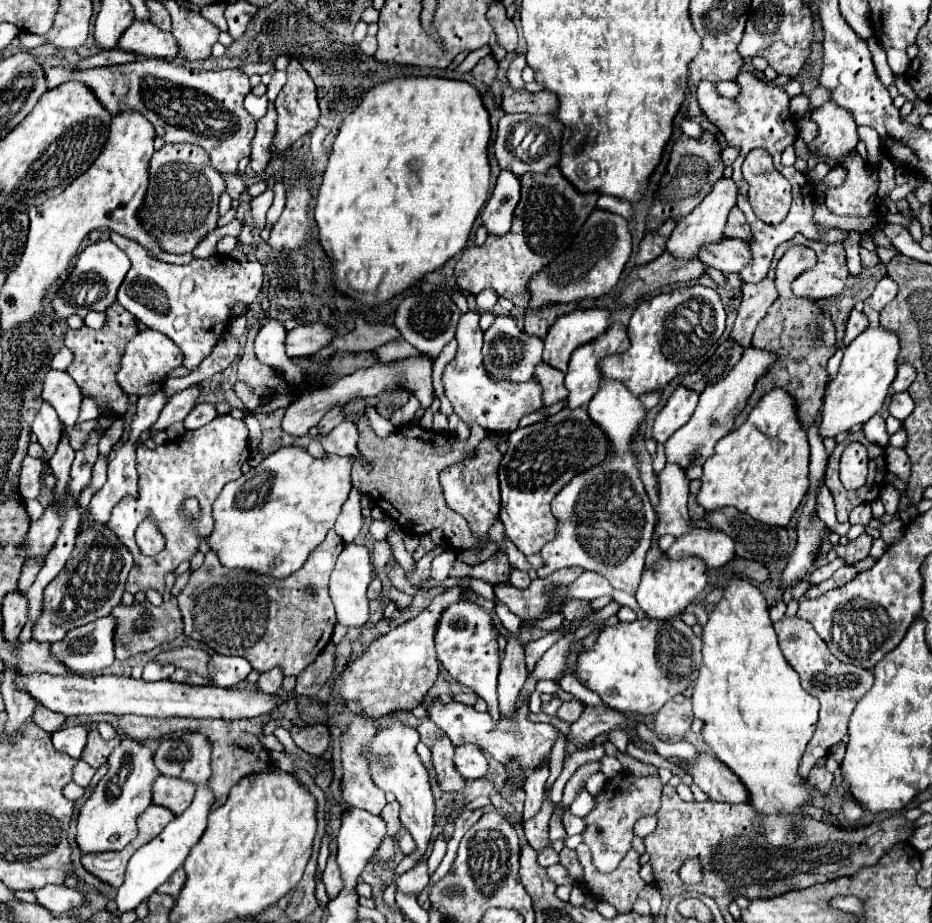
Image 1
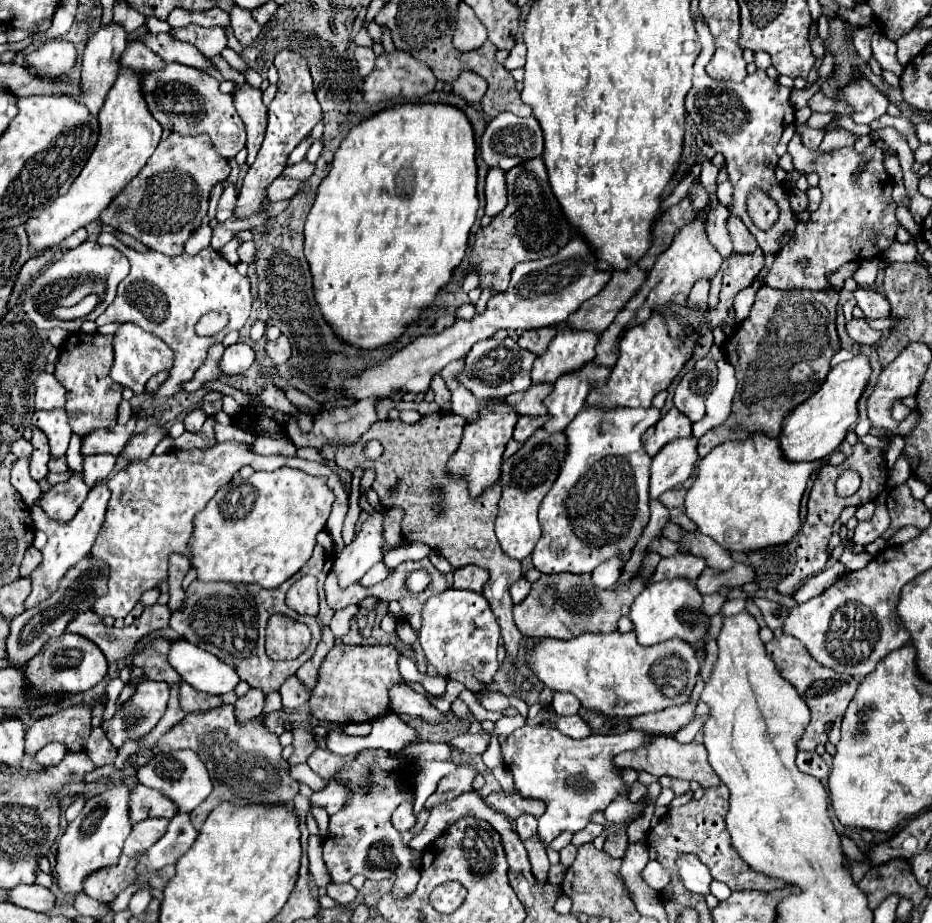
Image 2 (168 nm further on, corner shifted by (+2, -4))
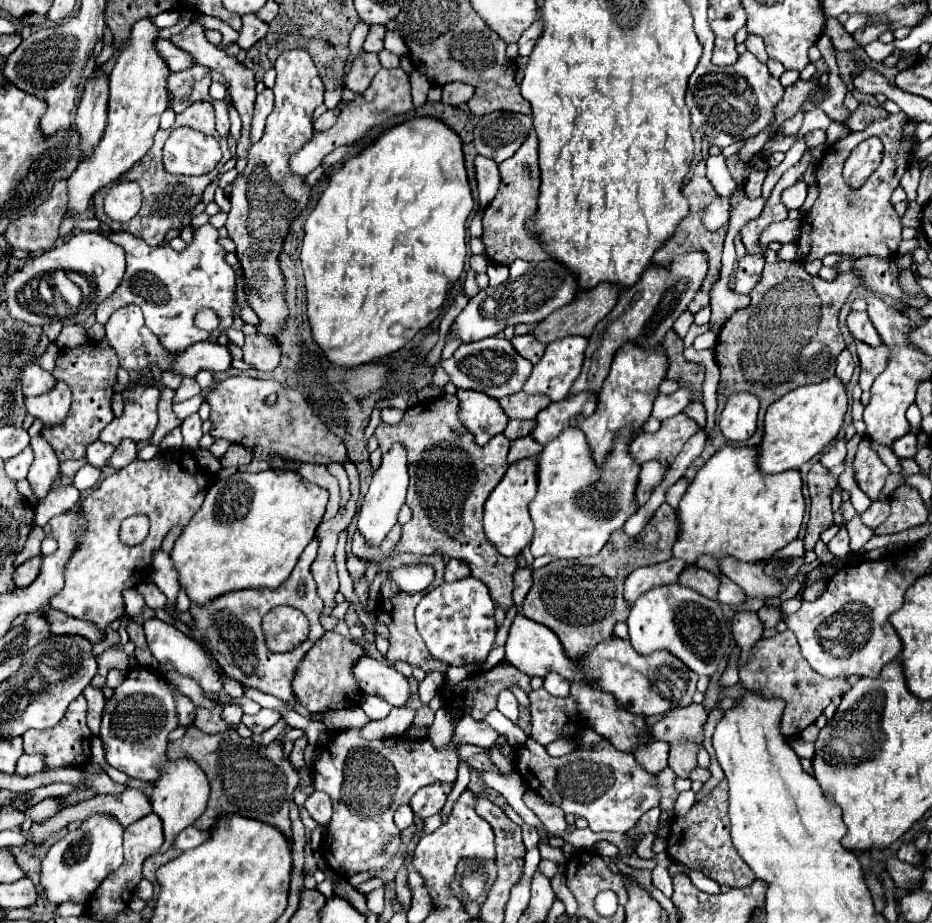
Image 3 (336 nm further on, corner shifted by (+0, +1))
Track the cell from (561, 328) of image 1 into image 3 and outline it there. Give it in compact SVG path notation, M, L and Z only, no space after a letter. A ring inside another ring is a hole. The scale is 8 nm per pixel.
M565 337L547 345L541 361L533 365L523 391L529 395L547 395L553 403L565 399L581 373L585 347L585 337Z

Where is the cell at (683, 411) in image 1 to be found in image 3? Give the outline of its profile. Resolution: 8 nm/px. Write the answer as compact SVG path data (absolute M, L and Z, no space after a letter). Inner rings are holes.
M679 413L675 417L661 421L659 431L655 433L645 433L645 431L637 433L629 445L631 457L639 465L657 459L659 463L669 467L673 459L679 455L679 451L683 449L685 441L693 437L697 431L699 431L699 425L687 415Z

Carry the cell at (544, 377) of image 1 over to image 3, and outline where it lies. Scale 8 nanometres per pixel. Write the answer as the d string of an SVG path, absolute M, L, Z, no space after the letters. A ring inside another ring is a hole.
M519 391L515 395L501 397L499 405L509 419L535 419L537 413L549 405L549 399L527 395L527 393Z

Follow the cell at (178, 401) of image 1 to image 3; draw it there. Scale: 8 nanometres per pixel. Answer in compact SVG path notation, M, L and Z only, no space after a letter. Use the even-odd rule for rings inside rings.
M125 439L125 441L121 441L121 445L117 445L115 453L109 457L109 467L123 469L125 465L129 465L135 459L137 459L137 445L133 441Z

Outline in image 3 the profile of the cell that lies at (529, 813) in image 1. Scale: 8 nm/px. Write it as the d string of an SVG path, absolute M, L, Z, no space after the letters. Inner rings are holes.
M523 825L523 843L527 849L537 847L537 843L539 843L539 833L529 825Z

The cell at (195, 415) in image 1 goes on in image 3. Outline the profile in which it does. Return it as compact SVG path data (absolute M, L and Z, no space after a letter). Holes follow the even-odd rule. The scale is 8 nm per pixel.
M197 413L189 415L183 419L181 423L181 433L183 433L183 447L191 449L191 451L197 451L199 447L199 439L201 439L201 419Z

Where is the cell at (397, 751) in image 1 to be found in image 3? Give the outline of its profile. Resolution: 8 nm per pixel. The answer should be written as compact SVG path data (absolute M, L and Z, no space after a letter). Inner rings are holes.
M401 805L401 809L397 809L395 813L395 825L399 829L407 829L409 825L413 825L413 811L409 805Z

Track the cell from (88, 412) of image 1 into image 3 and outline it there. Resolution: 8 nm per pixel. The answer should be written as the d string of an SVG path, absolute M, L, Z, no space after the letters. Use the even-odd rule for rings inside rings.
M86 464L80 468L79 473L73 477L73 485L75 485L79 491L87 491L87 489L95 487L95 483L99 481L99 475L101 475L100 469Z

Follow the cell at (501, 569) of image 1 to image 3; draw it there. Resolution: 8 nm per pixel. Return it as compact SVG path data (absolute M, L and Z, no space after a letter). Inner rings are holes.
M449 559L445 565L445 581L457 581L463 577L469 577L469 567L463 561L457 559Z

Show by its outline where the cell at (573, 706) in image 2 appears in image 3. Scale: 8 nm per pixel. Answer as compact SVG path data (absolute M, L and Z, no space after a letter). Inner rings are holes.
M547 673L545 675L545 689L551 693L551 695L557 695L557 697L567 697L569 695L569 681L565 681L565 677L561 677L559 673Z

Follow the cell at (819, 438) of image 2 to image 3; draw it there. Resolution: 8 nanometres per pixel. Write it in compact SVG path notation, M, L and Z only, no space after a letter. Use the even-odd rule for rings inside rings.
M831 377L817 385L793 389L781 399L777 399L773 405L769 405L765 413L763 439L757 445L759 471L763 475L775 475L781 471L799 469L803 463L823 453L823 449L837 437L845 413L847 413L847 393L837 377Z

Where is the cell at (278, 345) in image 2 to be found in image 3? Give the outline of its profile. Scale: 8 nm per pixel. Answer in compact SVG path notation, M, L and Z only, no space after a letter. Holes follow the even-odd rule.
M247 335L243 343L243 361L255 371L271 373L281 359L281 349L277 341L269 341L259 335Z

